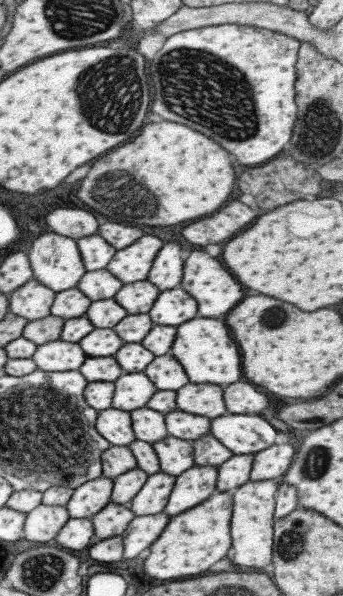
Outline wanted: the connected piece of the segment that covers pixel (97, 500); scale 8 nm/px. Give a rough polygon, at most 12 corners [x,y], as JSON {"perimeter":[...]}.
{"perimeter":[[96,478],[74,489],[70,518],[91,519],[111,502],[113,480]]}

